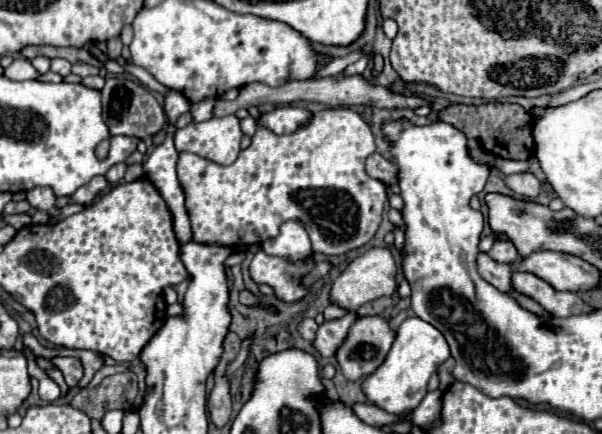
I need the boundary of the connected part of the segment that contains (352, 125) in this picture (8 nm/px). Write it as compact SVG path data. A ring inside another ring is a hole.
M329 107L311 115L309 123L301 125L289 135L275 135L273 131L259 127L253 141L243 149L235 163L217 165L195 153L179 153L177 175L185 189L185 205L191 219L193 239L203 245L245 247L263 243L279 233L279 225L285 221L299 221L305 225L313 253L341 255L357 249L373 239L381 225L387 187L365 173L365 159L375 153L375 141L369 125L363 117L349 107Z

